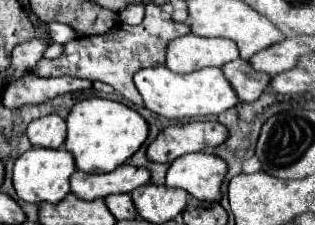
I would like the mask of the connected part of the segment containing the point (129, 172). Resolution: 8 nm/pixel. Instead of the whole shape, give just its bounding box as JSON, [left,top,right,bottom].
[72,164,150,200]

